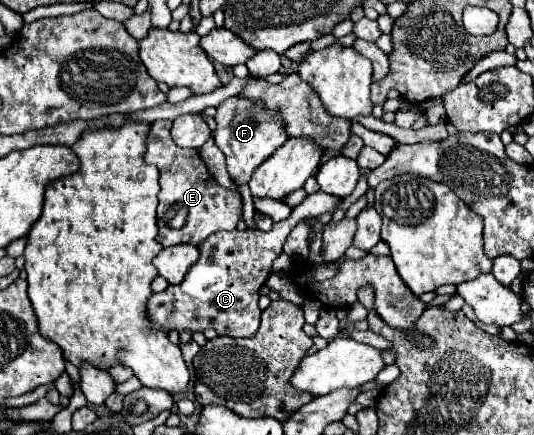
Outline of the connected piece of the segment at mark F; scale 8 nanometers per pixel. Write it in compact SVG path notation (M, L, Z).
M233 96L225 100L223 104L219 104L217 114L215 114L217 132L213 140L227 158L227 168L229 168L231 178L239 182L249 182L253 172L287 140L283 116L277 110L261 108L257 104L263 104L263 102L255 102L249 98L243 100L241 96Z

